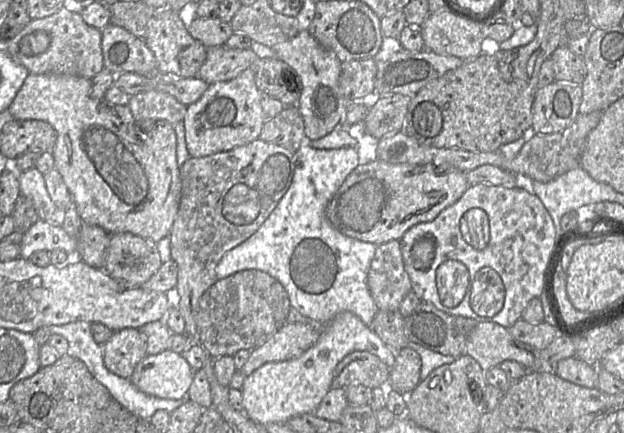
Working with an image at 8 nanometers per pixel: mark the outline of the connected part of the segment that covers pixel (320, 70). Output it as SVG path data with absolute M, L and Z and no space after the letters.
M308 30L300 31L296 36L272 48L276 57L292 67L301 80L302 90L297 107L304 122L308 141L316 141L341 127L345 121L349 103L352 101L340 88L342 62L337 56L322 47Z

